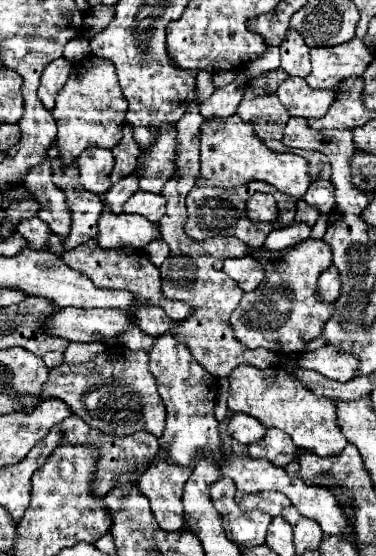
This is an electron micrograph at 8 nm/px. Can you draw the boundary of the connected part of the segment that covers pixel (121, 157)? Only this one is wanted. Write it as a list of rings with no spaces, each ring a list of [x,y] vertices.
[[[124,124],[122,132],[124,132],[122,140],[112,148],[112,154],[116,158],[116,166],[114,166],[112,174],[110,174],[112,184],[120,182],[124,176],[128,176],[128,174],[134,172],[134,168],[136,168],[136,156],[140,154],[140,148],[138,148],[138,144],[134,140],[134,128],[130,124]]]

